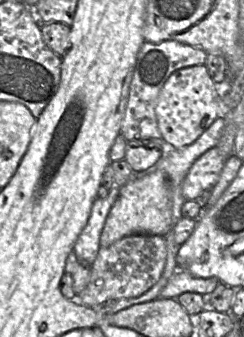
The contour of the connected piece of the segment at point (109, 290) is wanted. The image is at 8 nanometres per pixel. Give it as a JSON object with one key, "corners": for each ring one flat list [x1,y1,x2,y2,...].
{"corners":[[134,234,108,247,100,247,91,267,90,280,75,300,87,307,97,308,108,300,137,297,160,279,166,259,166,240,160,235]]}

